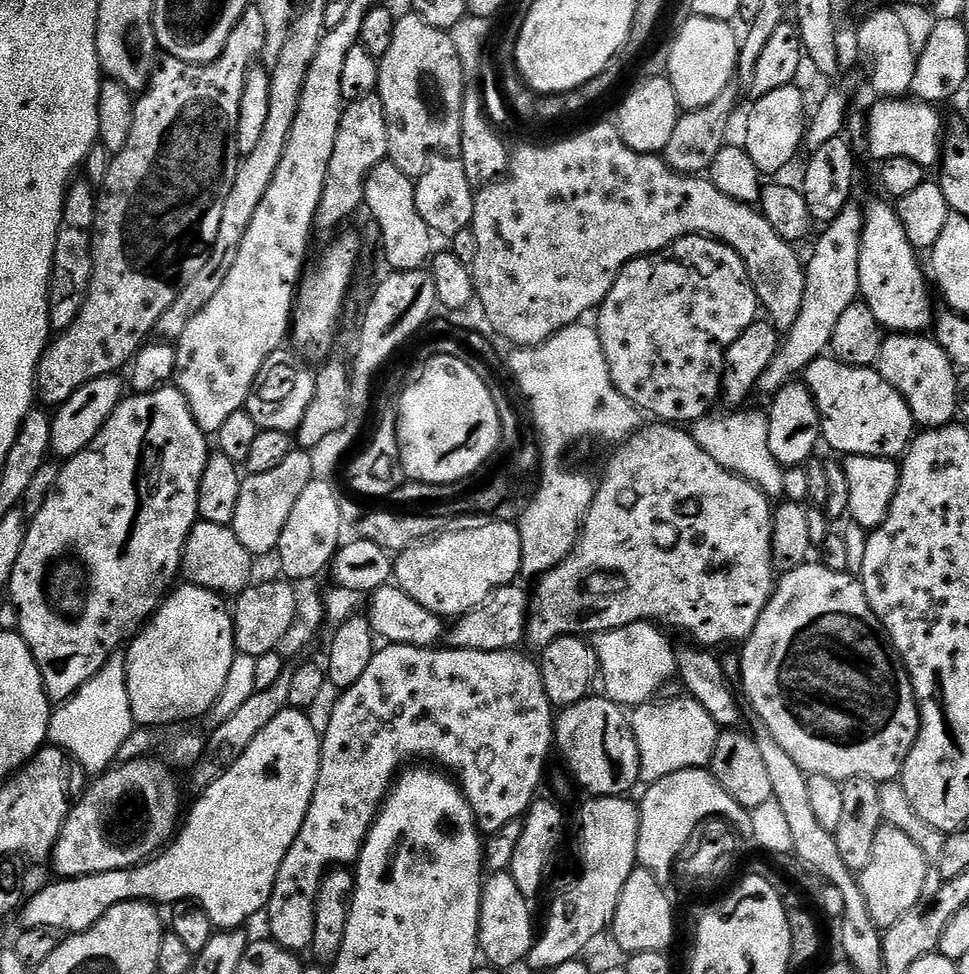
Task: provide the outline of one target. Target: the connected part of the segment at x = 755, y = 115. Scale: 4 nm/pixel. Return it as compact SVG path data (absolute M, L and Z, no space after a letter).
M791 83L782 86L782 90L773 90L771 94L755 101L748 112L748 125L744 128L742 147L750 154L750 158L754 158L754 166L758 166L762 174L782 171L795 158L796 151L801 151L806 131L806 112L804 116L804 96L796 87L795 83Z

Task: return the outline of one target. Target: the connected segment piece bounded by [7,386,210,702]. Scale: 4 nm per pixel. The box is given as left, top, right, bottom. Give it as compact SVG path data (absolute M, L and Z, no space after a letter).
M159 386L153 392L140 395L132 394L121 400L119 406L114 410L114 414L106 422L106 426L102 426L102 430L94 438L94 442L90 442L88 448L84 448L79 454L71 457L61 467L56 489L46 498L42 510L38 510L38 514L31 517L26 542L22 546L22 554L18 554L18 566L14 566L12 581L7 586L7 591L12 592L10 601L17 608L20 619L18 631L30 646L30 650L38 662L38 670L42 674L42 682L49 700L63 702L70 699L90 677L98 674L98 670L102 670L104 663L121 646L127 645L132 637L152 619L152 615L163 604L165 596L173 591L182 572L186 538L200 515L198 490L209 455L209 437L200 429L198 422L194 422L194 414L179 388Z

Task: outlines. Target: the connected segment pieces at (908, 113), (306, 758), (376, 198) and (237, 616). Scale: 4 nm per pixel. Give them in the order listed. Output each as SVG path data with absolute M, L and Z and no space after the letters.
M880 98L875 101L872 113L866 116L866 141L868 152L883 162L890 158L908 158L916 162L925 170L939 165L940 149L942 147L942 133L946 124L940 121L935 107L930 104L921 104L912 98Z
M289 706L285 708L282 714L278 714L278 718L274 718L274 722L269 722L266 730L262 730L262 734L258 734L258 738L254 738L254 742L250 742L250 746L246 746L246 754L242 754L242 758L238 758L238 762L234 762L225 772L219 773L201 791L205 792L197 798L196 805L189 812L187 809L186 815L183 817L178 831L175 833L174 839L159 854L153 855L151 858L145 860L143 864L137 864L135 868L123 868L122 870L114 870L113 872L103 872L97 876L53 879L53 884L48 884L41 892L36 892L33 896L31 893L27 897L26 903L18 912L18 917L20 916L22 922L21 925L24 928L55 928L62 934L75 934L77 932L84 932L90 926L94 926L94 922L98 922L102 918L102 914L106 914L106 910L110 910L122 902L146 900L157 906L171 906L179 902L179 900L190 900L194 904L200 904L202 910L206 910L206 914L210 914L212 923L217 929L243 929L245 927L244 923L247 920L254 919L259 912L261 915L267 909L268 899L274 890L274 882L278 878L278 870L282 866L282 858L286 858L286 850L290 850L290 846L294 846L294 838L298 838L298 830L302 830L302 822L306 818L306 810L310 810L310 798L314 798L314 786L318 782L318 766L320 765L321 733L318 731L318 728L312 725L312 720L308 715L309 713L307 711L297 710Z
M391 160L382 161L366 178L363 207L368 208L371 223L378 226L380 244L384 248L384 260L393 272L409 272L424 268L433 255L432 240L434 233L422 222L422 214L418 214L416 201L416 185L413 177L402 174L398 166Z
M284 578L261 584L252 582L235 597L230 611L237 653L254 657L270 654L279 649L282 638L286 638L286 634L297 621L296 589Z

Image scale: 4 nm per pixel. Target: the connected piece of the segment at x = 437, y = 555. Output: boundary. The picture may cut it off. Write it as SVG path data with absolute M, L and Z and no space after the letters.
M492 518L474 530L454 530L425 540L394 560L394 583L418 606L426 606L435 616L459 618L487 603L492 592L511 585L520 576L522 538L515 523Z

